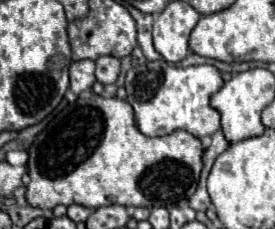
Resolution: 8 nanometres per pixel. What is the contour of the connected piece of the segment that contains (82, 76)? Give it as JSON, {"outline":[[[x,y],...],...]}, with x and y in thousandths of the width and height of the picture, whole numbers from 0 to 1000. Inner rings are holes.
{"outline":[[[291,262],[291,271],[255,279],[255,393],[269,410],[327,393],[342,358],[349,358],[349,341],[342,341],[342,271],[335,262]]]}

